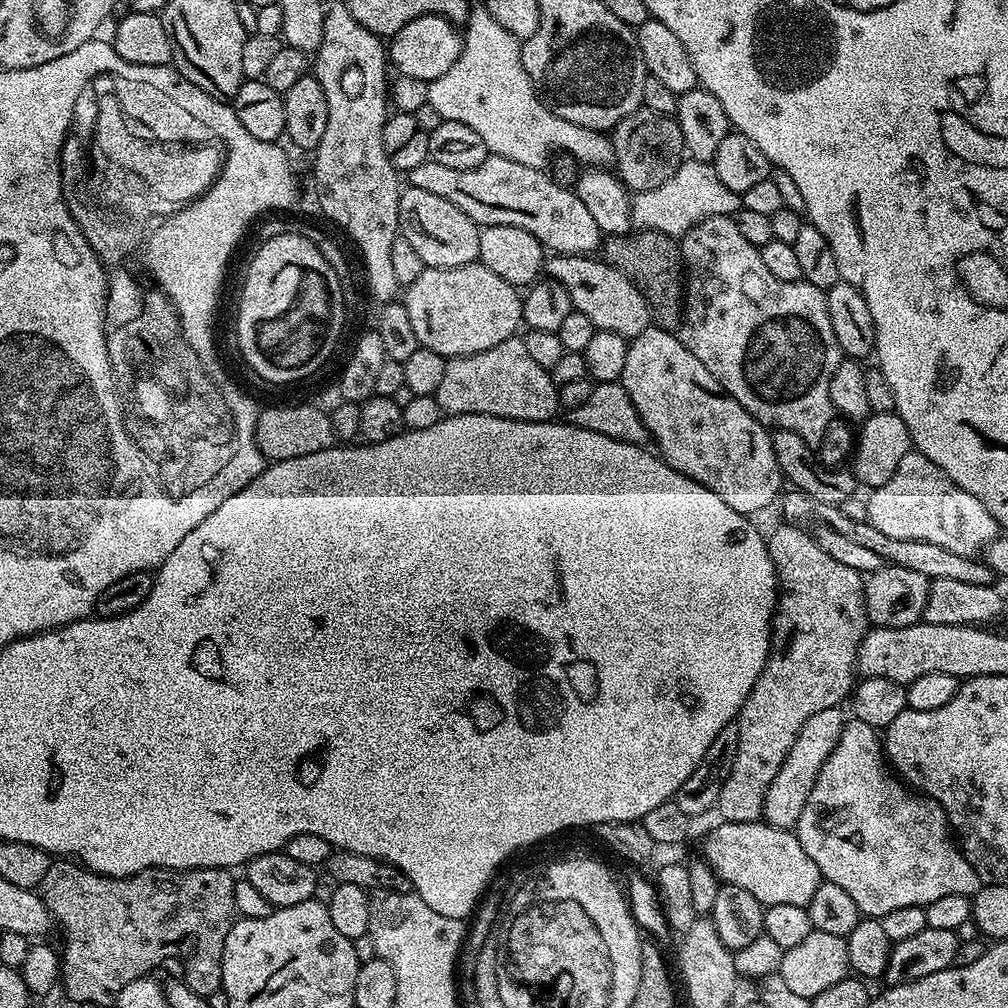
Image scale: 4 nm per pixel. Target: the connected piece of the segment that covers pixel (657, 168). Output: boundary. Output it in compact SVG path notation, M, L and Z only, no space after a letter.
M643 106L634 114L626 114L626 118L611 129L610 139L615 175L632 194L662 186L662 182L666 182L666 178L670 178L686 159L682 130L675 115L658 114Z

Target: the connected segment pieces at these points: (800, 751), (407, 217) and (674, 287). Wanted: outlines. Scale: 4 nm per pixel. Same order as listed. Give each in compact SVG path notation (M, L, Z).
M839 707L818 710L818 714L813 714L802 725L802 730L798 730L794 746L790 746L782 766L778 766L778 774L774 774L774 782L770 782L770 790L766 790L762 820L769 827L792 830L795 829L798 818L802 818L802 810L810 798L810 790L814 790L814 782L826 758L830 758L834 746L838 746L838 738L846 723L846 716L840 711Z
M408 186L400 193L400 236L418 250L425 268L457 268L477 263L480 228L454 202Z
M629 230L622 236L609 235L603 241L602 256L636 283L640 293L648 300L648 311L652 313L655 327L667 332L679 329L684 314L686 273L680 245L673 237L651 230Z

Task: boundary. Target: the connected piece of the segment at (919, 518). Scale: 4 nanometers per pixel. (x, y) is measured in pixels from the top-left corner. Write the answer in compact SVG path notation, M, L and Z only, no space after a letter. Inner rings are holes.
M915 450L908 452L906 458L902 458L902 463L898 466L898 470L894 470L886 486L871 489L867 495L866 520L874 526L875 530L881 531L889 538L907 542L930 542L931 545L945 547L954 554L975 557L1002 532L999 522L986 510L986 506L982 506L982 502L978 502L978 498L966 494L966 490L952 483L950 477L941 468L934 466L934 462L930 462L930 458Z

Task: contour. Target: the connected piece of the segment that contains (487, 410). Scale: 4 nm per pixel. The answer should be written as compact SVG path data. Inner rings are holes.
M519 335L490 346L490 350L451 357L435 398L440 409L450 416L490 414L507 420L538 422L552 420L560 408L560 394L551 371L530 358L526 342Z

